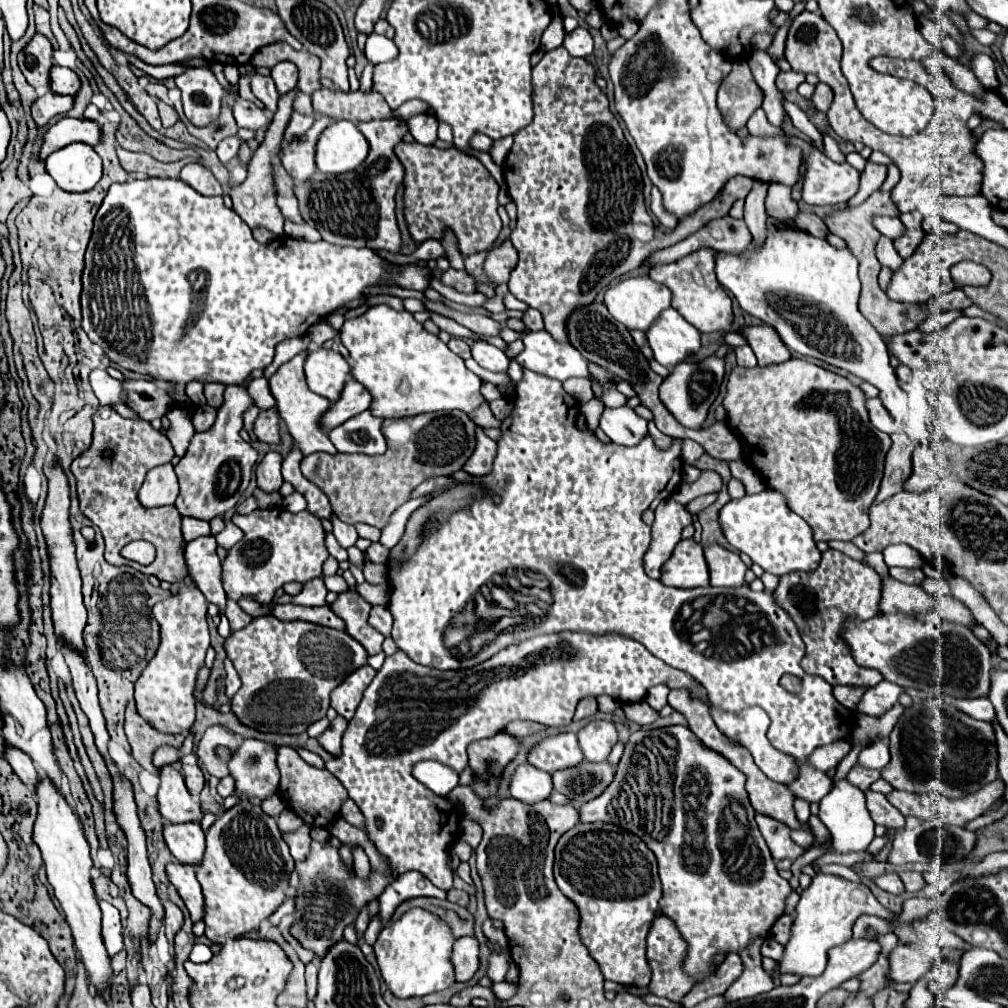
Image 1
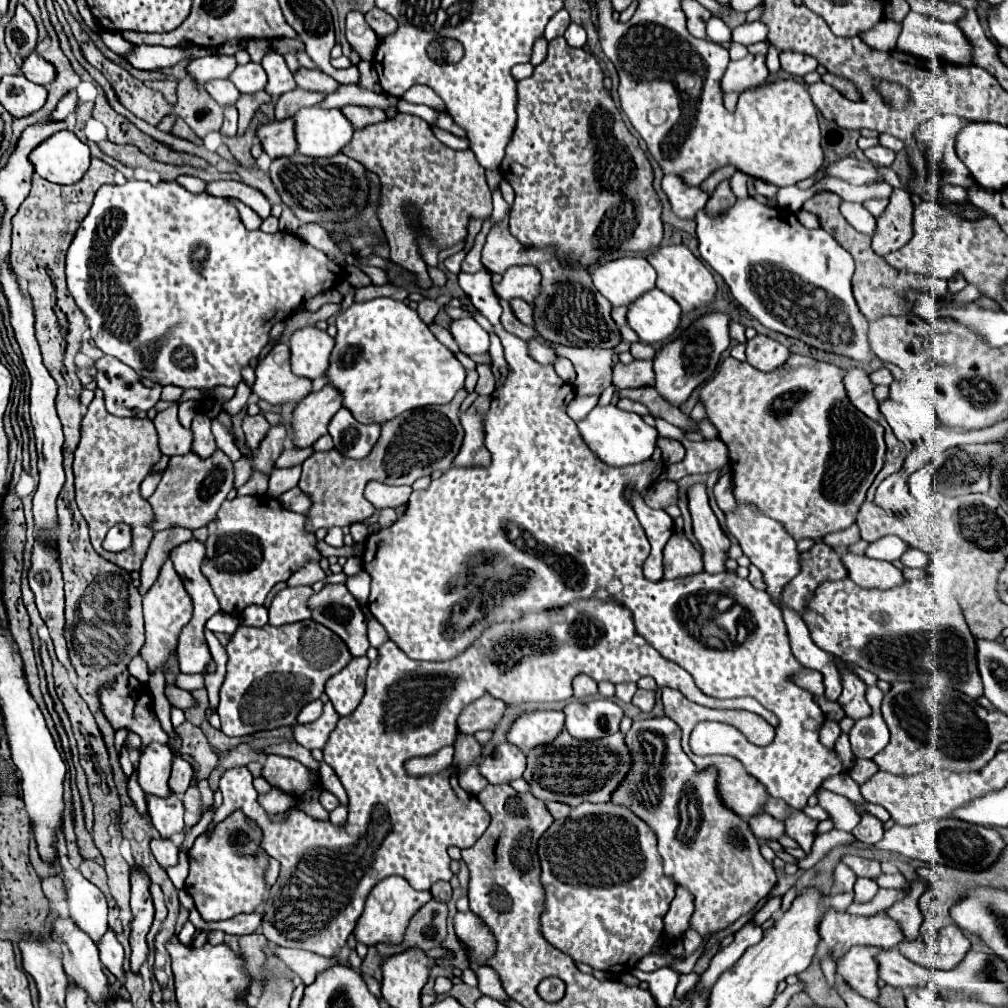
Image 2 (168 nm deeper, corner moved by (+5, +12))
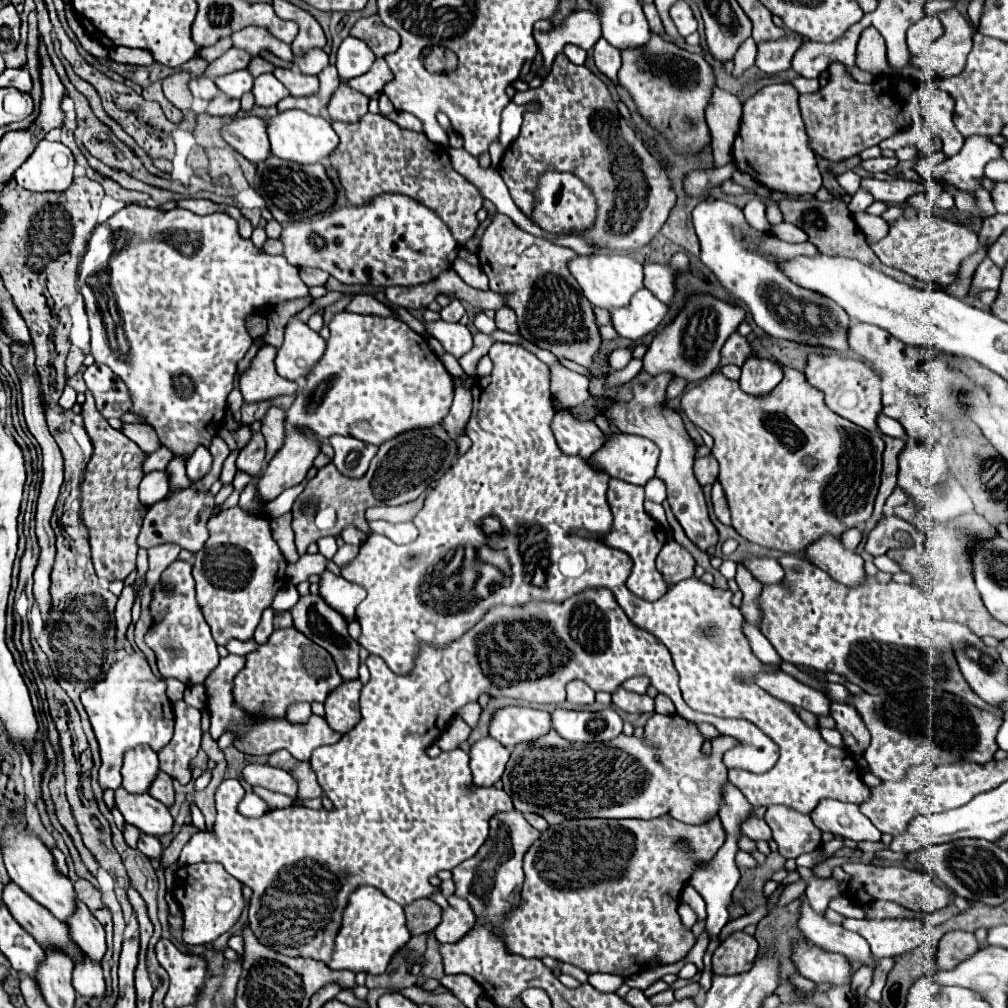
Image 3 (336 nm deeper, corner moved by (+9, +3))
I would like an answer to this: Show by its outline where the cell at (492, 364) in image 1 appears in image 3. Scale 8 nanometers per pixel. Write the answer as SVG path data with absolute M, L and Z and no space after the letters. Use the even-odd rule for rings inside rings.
M434 321L434 323L426 323L426 329L432 337L436 337L442 347L454 355L456 359L460 359L462 355L466 355L472 349L472 333L466 325L462 323L448 323L448 321Z

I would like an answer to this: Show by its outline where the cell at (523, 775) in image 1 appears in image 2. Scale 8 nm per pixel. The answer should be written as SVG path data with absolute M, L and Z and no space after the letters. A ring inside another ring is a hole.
M508 742L496 746L494 754L480 762L480 774L490 784L508 784L516 778L522 778L522 772L524 772L524 754Z

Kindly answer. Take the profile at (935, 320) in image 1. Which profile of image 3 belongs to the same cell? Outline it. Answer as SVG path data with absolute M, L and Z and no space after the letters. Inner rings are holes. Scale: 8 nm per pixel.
M988 257L978 265L976 273L972 275L972 283L970 283L970 291L968 295L978 301L978 295L984 291L984 289L998 289L1000 285L1000 275L1002 275L1002 269L998 269Z

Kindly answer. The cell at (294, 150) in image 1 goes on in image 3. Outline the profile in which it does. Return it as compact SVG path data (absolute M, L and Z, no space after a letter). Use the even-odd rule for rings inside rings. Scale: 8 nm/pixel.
M248 115L234 119L222 127L222 137L252 163L260 163L270 157L268 125L260 117Z

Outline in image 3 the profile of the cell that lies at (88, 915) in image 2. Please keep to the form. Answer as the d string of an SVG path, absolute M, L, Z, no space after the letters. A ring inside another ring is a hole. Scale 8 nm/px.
M14 815L10 819L2 841L2 851L10 879L20 889L24 889L24 893L28 893L34 901L44 905L56 919L66 921L66 917L76 911L76 891L70 877L56 869L56 861L52 861L50 849L46 849L38 837L26 831L26 819L22 819L20 815Z

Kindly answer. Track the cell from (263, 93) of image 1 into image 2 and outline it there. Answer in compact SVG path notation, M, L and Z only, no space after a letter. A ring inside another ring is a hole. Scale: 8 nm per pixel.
M248 62L246 66L236 66L228 78L244 94L260 92L266 86L266 72L260 64L254 64L254 62Z

